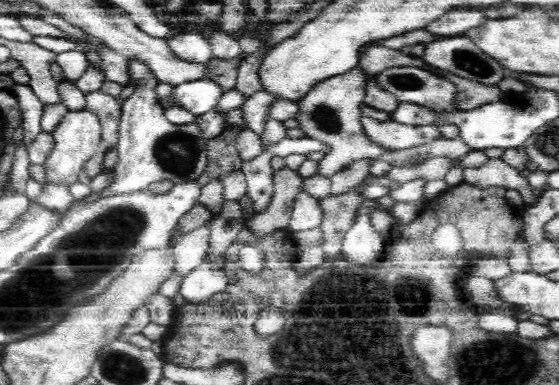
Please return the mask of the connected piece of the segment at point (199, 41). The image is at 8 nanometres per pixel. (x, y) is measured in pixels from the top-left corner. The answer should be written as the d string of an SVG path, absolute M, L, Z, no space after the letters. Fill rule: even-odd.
M199 32L179 34L167 42L176 59L187 60L195 64L206 64L213 58L209 40Z

